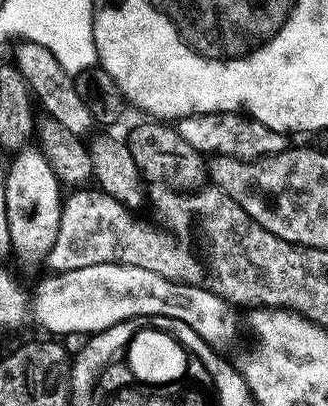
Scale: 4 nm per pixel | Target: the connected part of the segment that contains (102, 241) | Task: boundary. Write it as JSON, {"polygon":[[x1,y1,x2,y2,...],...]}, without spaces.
{"polygon":[[77,189,73,196,66,198,61,213,61,224,49,258,48,270,53,273,74,271,83,269,87,265,99,265,100,263,113,263,113,245,125,245,123,235,109,223,105,217,103,205,99,201,102,192,93,189,90,193,87,189]]}

